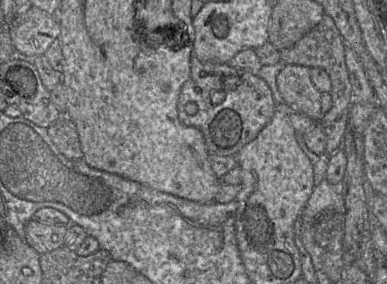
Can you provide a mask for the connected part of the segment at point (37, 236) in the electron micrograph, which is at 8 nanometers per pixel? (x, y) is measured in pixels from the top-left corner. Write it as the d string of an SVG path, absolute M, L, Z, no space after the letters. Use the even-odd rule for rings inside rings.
M31 219L25 226L24 239L40 255L64 246L69 226L45 224Z

